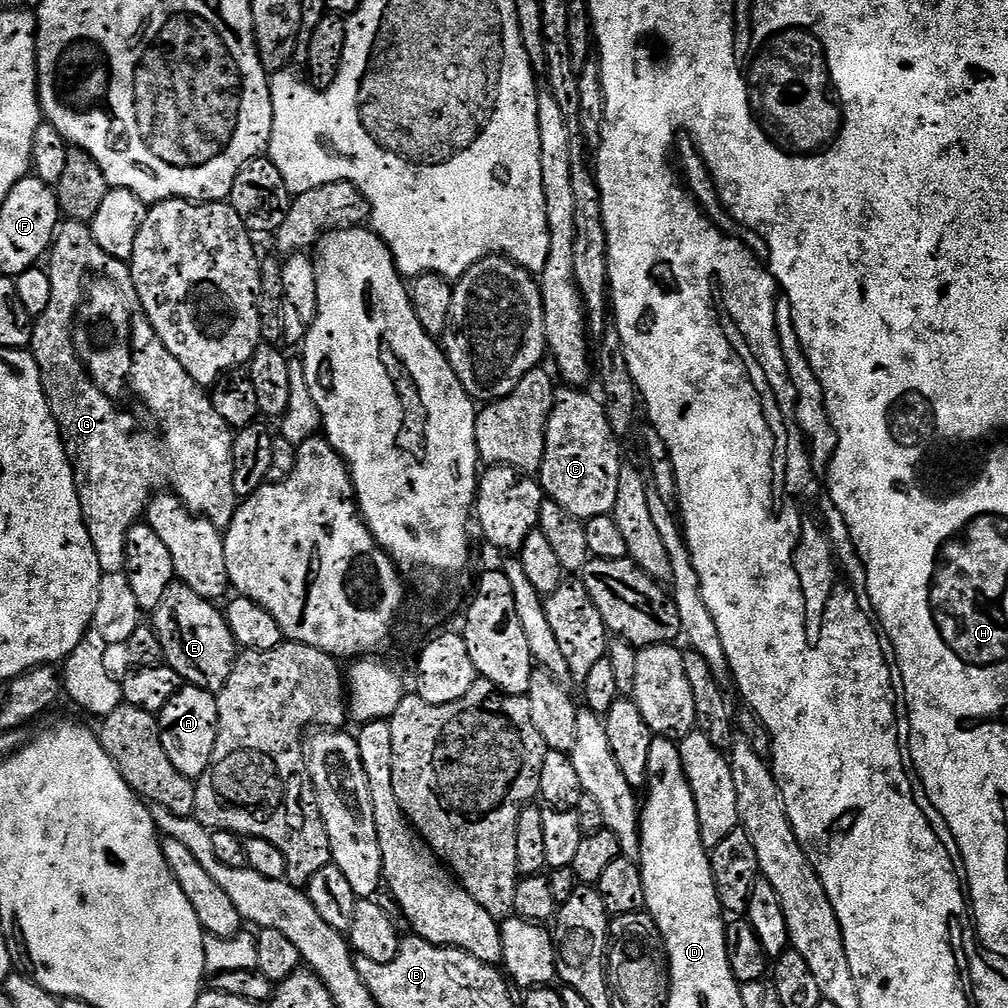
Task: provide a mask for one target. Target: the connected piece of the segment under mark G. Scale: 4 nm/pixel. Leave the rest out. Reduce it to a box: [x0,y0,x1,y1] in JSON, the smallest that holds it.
[30,219,238,573]

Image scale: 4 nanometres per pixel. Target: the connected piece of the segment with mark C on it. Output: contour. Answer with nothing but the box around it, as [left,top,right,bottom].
[538,387,622,521]

